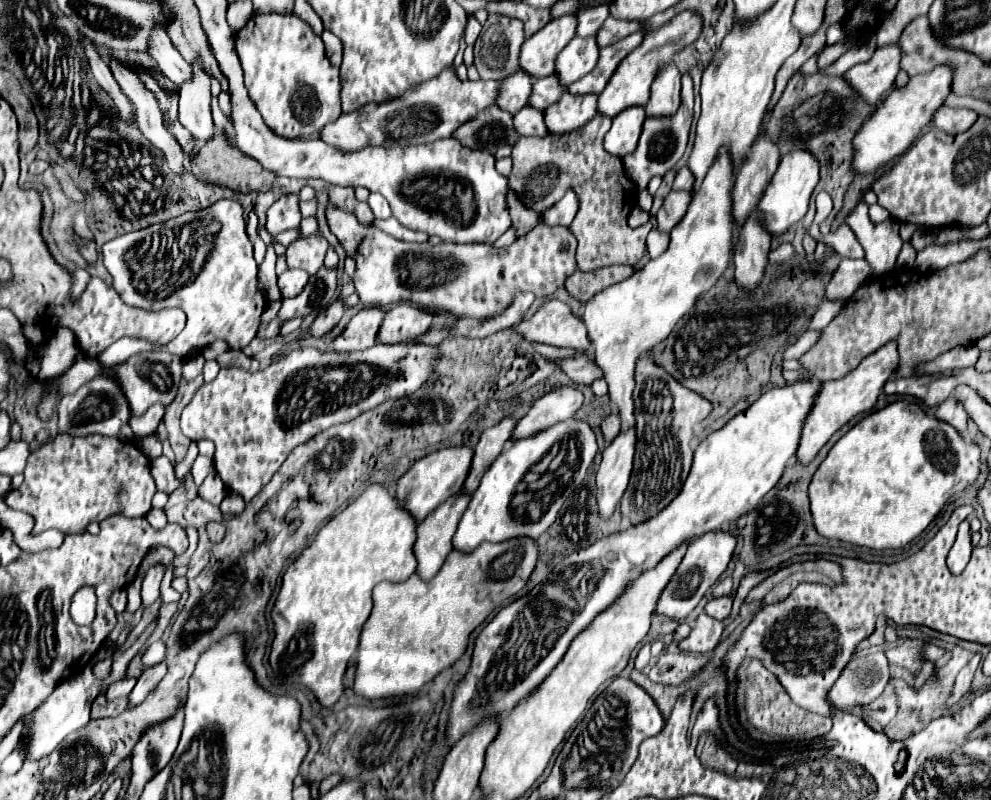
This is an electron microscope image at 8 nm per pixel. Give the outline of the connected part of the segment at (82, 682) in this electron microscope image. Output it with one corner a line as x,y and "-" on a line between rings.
151,622
151,624
145,628
145,632
137,638
137,642
133,642
121,656
115,658
109,678
105,678
105,680
95,678
95,674
93,674
93,670
91,670
91,664
87,664
81,672
77,672
75,676
71,676
71,678
67,678
65,682
61,682
61,684
53,690
53,694
47,698
47,702
41,704
41,706
31,714
31,720
25,720
25,732
27,732
27,736
29,736
29,738
27,738
29,760
39,760
39,758
43,758
43,756
49,756
49,754
61,744
61,740
63,740
65,736
69,736
71,732
83,728
83,726
89,722
89,710
91,710
93,700
95,700
99,694
103,694
115,680
121,680
121,678
125,676
129,662
133,660
133,656
135,656
137,652
141,652
141,650
145,648
149,636
151,636
153,630
155,630
155,624
157,624
157,622

